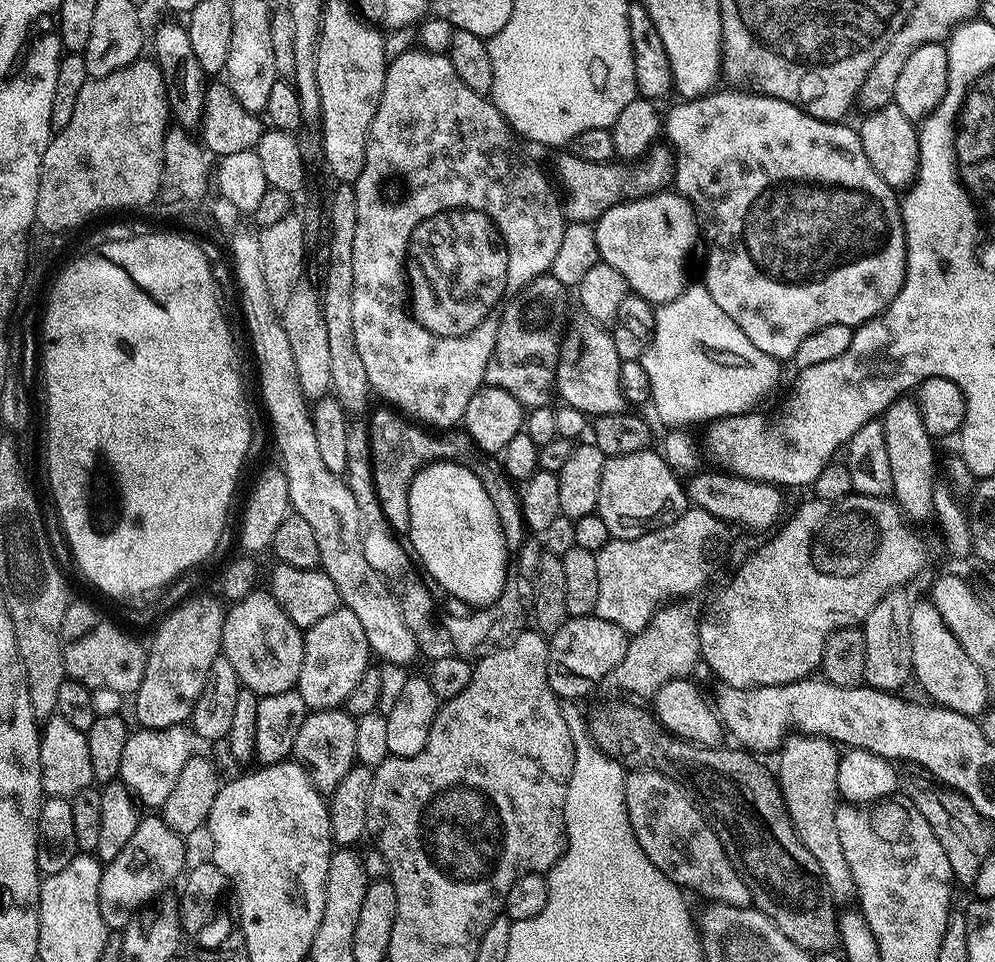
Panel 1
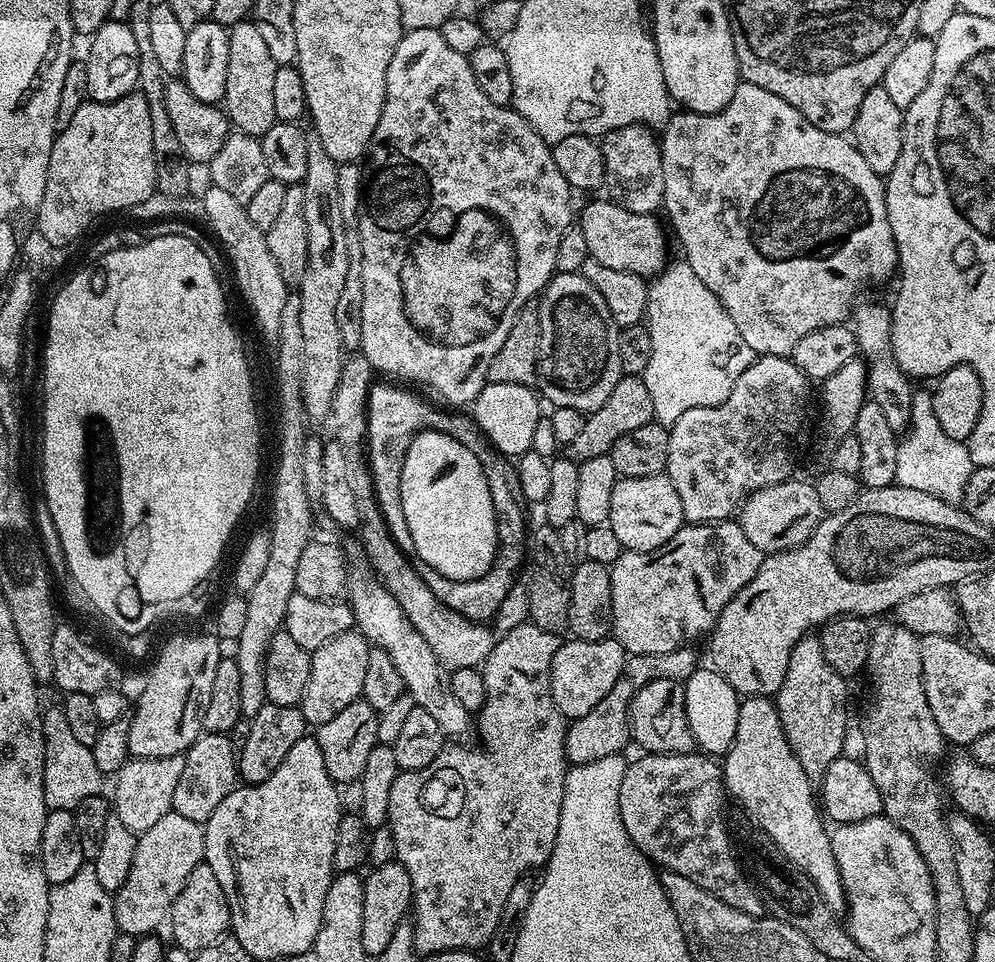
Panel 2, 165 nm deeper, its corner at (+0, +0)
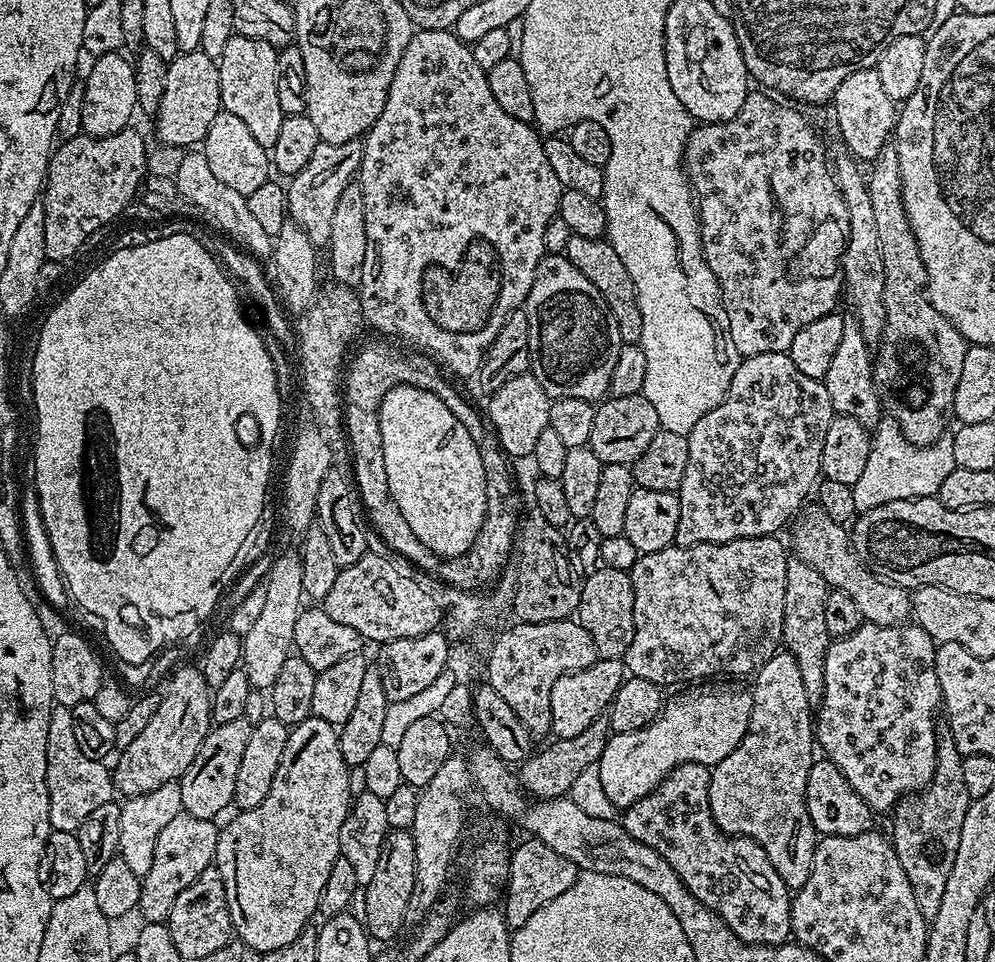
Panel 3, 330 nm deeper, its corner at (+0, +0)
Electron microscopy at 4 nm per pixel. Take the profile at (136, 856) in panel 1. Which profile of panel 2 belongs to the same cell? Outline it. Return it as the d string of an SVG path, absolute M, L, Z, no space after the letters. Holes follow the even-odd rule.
M167 812L150 826L150 830L136 837L134 862L126 882L114 894L114 918L119 931L137 938L157 931L160 923L169 919L174 898L182 894L190 870L204 859L204 826L177 812Z

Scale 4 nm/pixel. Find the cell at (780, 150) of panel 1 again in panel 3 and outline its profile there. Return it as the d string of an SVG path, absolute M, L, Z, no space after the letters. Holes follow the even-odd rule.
M764 90L749 91L746 102L742 102L742 110L734 114L734 118L723 120L717 124L701 123L693 127L684 147L684 173L688 175L688 183L692 185L696 210L700 217L700 242L702 254L706 258L706 266L714 270L714 278L720 287L720 296L724 299L724 309L728 315L728 333L730 342L734 342L734 350L738 350L741 358L767 352L787 352L790 342L794 342L794 334L806 326L806 322L814 322L814 318L822 318L826 314L837 311L836 303L842 300L842 280L838 275L838 250L843 249L848 231L848 211L846 202L838 190L835 178L832 177L829 157L824 157L824 148L816 137L814 129L807 120L795 112L787 103L781 102L775 95Z

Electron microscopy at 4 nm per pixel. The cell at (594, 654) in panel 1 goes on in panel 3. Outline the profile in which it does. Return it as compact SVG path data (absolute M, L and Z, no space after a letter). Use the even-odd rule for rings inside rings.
M597 658L593 664L577 672L566 672L554 682L554 690L550 690L550 722L551 735L555 739L574 738L582 734L586 726L601 719L607 713L614 694L620 683L626 678L623 659L601 660Z

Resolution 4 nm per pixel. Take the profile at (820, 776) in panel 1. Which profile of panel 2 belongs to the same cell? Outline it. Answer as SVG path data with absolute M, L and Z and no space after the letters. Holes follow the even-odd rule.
M806 635L796 643L790 654L790 666L786 666L786 678L782 678L782 686L776 691L774 703L782 730L790 742L790 750L794 750L798 762L802 762L802 770L813 782L819 782L826 770L830 770L830 762L845 755L844 743L848 740L848 684L849 681L840 676L838 670L830 666L830 662L826 662L822 646L815 635Z

